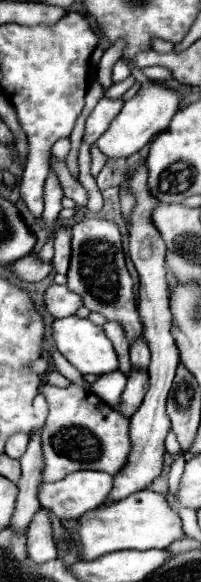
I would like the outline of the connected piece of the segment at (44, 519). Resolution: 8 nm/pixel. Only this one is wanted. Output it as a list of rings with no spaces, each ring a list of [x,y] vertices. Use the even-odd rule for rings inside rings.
[[[38,510],[28,526],[28,556],[38,564],[58,556],[52,536],[52,522],[46,510]]]

